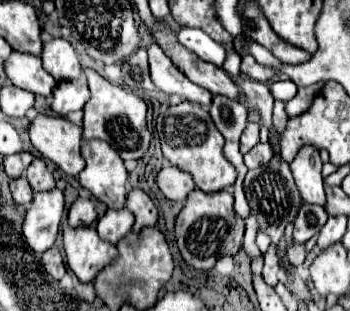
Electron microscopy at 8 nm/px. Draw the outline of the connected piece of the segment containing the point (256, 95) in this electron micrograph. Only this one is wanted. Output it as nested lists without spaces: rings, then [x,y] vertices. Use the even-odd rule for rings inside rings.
[[[232,76],[232,80],[244,92],[246,108],[248,110],[258,110],[260,124],[270,130],[270,144],[272,144],[272,138],[276,136],[274,128],[272,128],[272,104],[274,104],[274,98],[272,98],[268,86],[262,84],[262,82],[252,82],[252,80],[244,78],[244,76]]]

